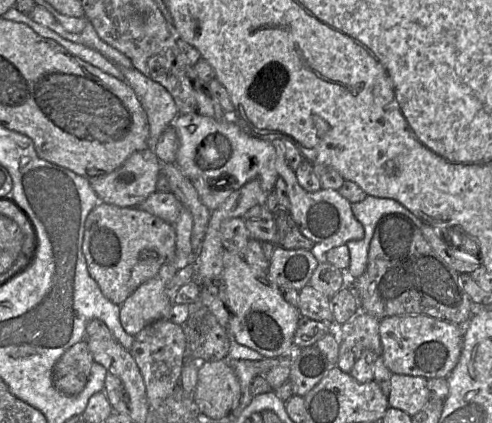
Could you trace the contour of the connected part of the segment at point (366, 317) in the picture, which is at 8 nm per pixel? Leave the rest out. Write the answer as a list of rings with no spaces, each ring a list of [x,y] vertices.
[[[359,312],[349,321],[336,326],[339,338],[337,366],[344,372],[351,372],[355,362],[366,349],[371,349],[378,356],[382,354],[379,334],[380,319],[365,312]]]

